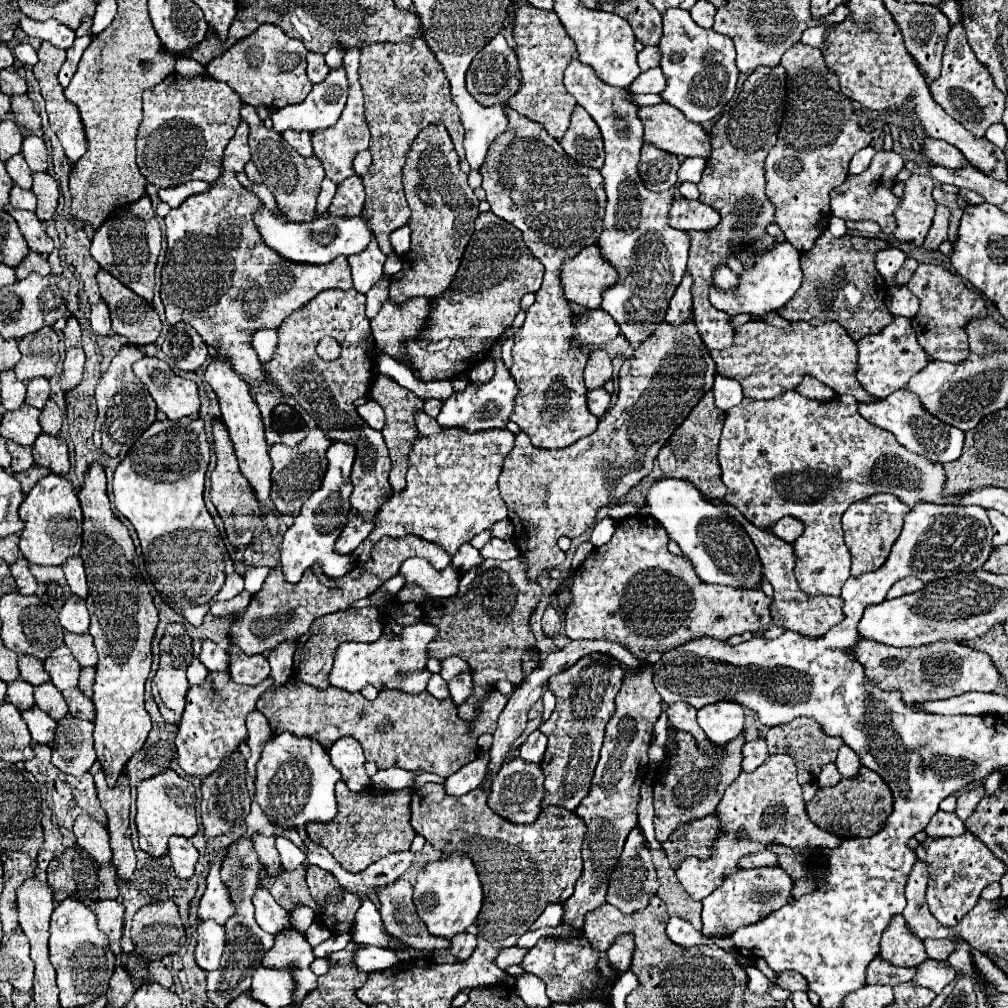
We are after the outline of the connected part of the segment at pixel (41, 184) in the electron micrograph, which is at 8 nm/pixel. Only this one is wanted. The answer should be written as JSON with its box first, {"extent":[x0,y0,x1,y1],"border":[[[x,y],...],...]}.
{"extent":[32,173,58,221],"border":[[[32,173],[34,185],[32,185],[32,193],[38,199],[38,207],[36,207],[36,217],[40,221],[48,221],[58,205],[58,183],[48,175],[48,173]]]}

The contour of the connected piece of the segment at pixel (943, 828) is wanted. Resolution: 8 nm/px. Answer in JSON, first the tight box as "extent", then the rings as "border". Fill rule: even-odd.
{"extent":[926,811,966,839],"border":[[[938,811],[928,827],[926,827],[926,835],[932,837],[932,839],[938,839],[938,837],[952,837],[952,835],[960,835],[964,833],[966,827],[964,827],[964,821],[956,815],[956,813],[946,813],[946,811]]]}

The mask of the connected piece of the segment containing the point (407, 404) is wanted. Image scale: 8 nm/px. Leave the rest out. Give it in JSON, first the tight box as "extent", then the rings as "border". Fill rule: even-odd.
{"extent":[370,375,424,493],"border":[[[380,375],[374,383],[372,383],[372,389],[370,389],[370,397],[384,409],[384,415],[386,415],[386,425],[382,429],[382,435],[384,435],[384,441],[390,449],[390,459],[392,459],[392,471],[390,471],[390,485],[394,489],[394,493],[400,493],[406,485],[406,469],[408,469],[408,453],[412,449],[412,443],[416,441],[418,437],[418,429],[414,425],[414,411],[416,409],[424,409],[424,401],[418,399],[412,391],[400,387],[394,379],[386,377],[386,375]]]}

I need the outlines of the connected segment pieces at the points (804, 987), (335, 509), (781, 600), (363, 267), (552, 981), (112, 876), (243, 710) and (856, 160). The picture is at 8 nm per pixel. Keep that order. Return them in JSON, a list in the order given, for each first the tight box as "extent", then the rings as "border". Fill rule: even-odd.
[{"extent":[776,971,808,991],"border":[[[784,971],[776,975],[776,985],[788,991],[808,991],[808,983],[804,981],[804,977],[800,977],[800,973],[792,973],[792,971]]]},{"extent":[280,443,356,583],"border":[[[332,443],[326,455],[328,455],[328,471],[322,487],[310,495],[310,499],[302,505],[300,515],[294,519],[292,527],[284,533],[284,541],[280,547],[280,569],[288,583],[298,583],[302,579],[302,573],[312,563],[320,563],[330,577],[346,575],[356,563],[352,555],[340,557],[338,553],[332,553],[332,545],[336,543],[340,529],[344,527],[344,521],[348,521],[350,515],[350,505],[348,505],[352,493],[350,471],[352,471],[356,449],[352,443]]]},{"extent":[718,501,844,637],"border":[[[720,501],[718,507],[724,509],[730,517],[734,517],[746,529],[746,533],[750,535],[750,539],[752,539],[752,543],[754,543],[754,547],[758,551],[758,557],[762,561],[762,573],[770,581],[770,585],[774,587],[774,597],[772,597],[772,605],[770,605],[770,615],[772,615],[774,625],[784,627],[786,631],[800,633],[804,637],[822,637],[822,635],[828,633],[830,627],[838,625],[844,619],[844,613],[842,613],[844,601],[842,601],[842,597],[806,595],[806,593],[800,591],[800,585],[796,583],[796,577],[794,577],[794,563],[796,563],[794,547],[790,543],[778,539],[774,533],[756,529],[750,521],[746,521],[742,517],[742,513],[736,507],[724,505],[724,501]]]},{"extent":[348,237,386,293],"border":[[[372,237],[372,241],[368,243],[368,247],[362,253],[350,255],[348,257],[350,267],[352,267],[352,281],[354,281],[354,289],[358,293],[368,293],[370,287],[382,279],[382,267],[386,261],[386,255],[380,251],[376,239]]]},{"extent":[522,937,618,1001],"border":[[[542,937],[536,947],[528,951],[528,955],[522,961],[522,969],[528,973],[534,973],[546,983],[546,995],[550,1001],[580,1001],[580,999],[600,999],[608,1001],[608,993],[612,991],[612,985],[618,977],[618,973],[612,973],[608,969],[608,957],[606,953],[596,953],[584,937],[564,941],[554,937]]]},{"extent":[98,863,118,899],"border":[[[112,863],[100,865],[98,871],[98,899],[116,899],[118,897],[118,885],[116,885],[116,871]]]},{"extent":[174,673,272,777],"border":[[[208,673],[204,685],[190,687],[186,695],[186,707],[174,739],[178,763],[184,769],[184,773],[206,777],[220,765],[224,755],[228,755],[232,749],[238,749],[238,745],[248,739],[246,715],[254,711],[256,701],[266,689],[272,687],[272,683],[272,679],[266,679],[256,687],[248,687],[234,683],[228,673]]]},{"extent":[850,147,876,175],"border":[[[866,147],[866,149],[858,151],[858,153],[852,157],[852,161],[850,161],[850,173],[852,173],[852,175],[858,175],[858,173],[862,173],[864,169],[868,169],[874,153],[876,153],[876,151],[874,151],[872,147]]]}]

